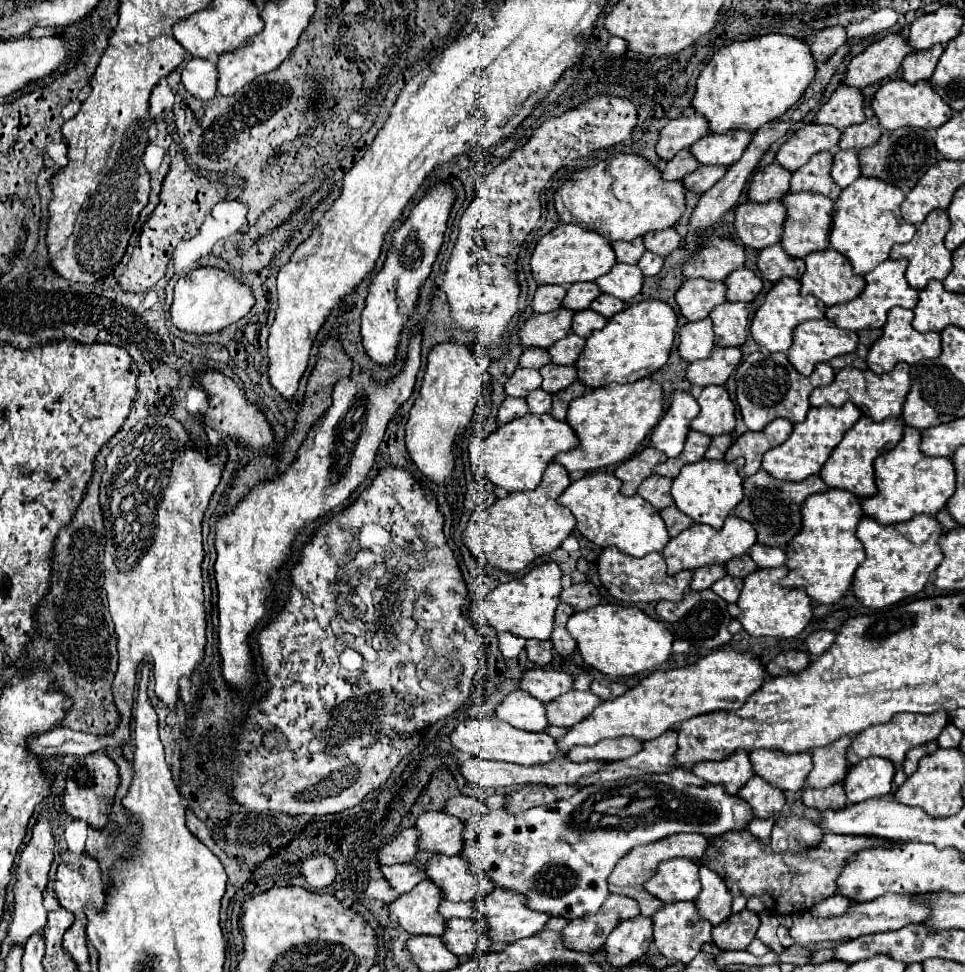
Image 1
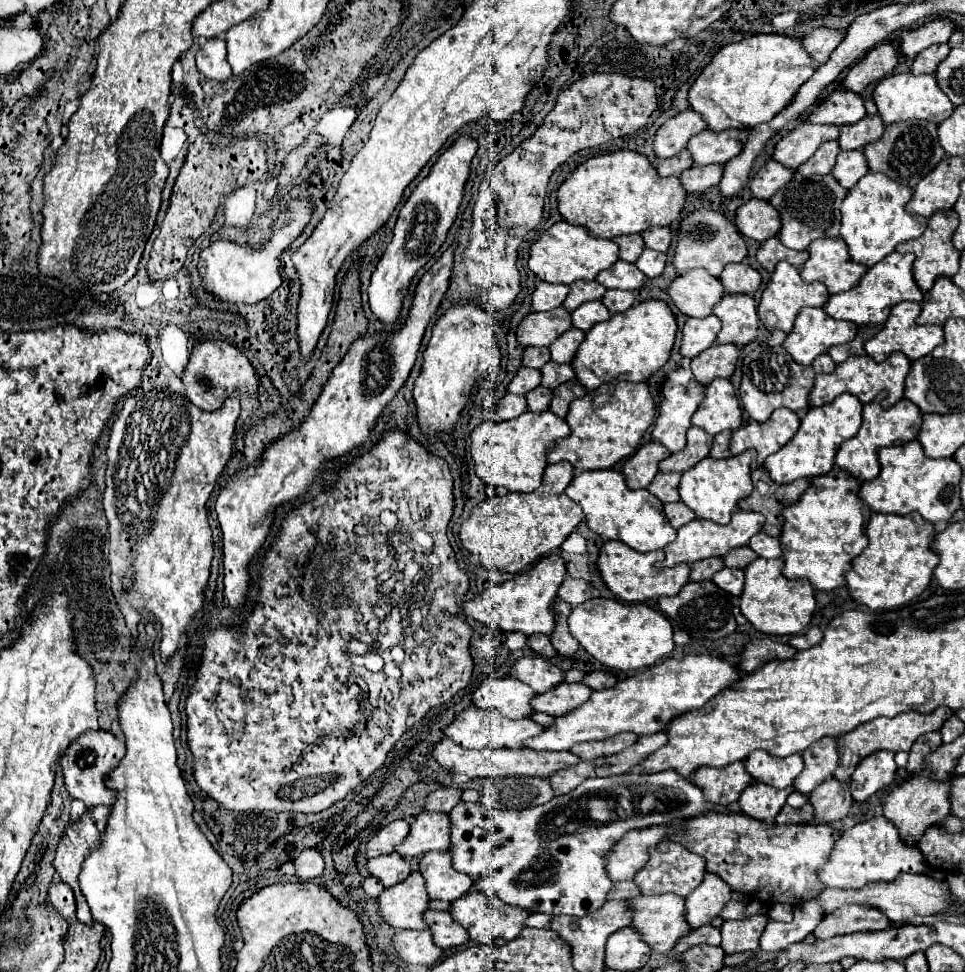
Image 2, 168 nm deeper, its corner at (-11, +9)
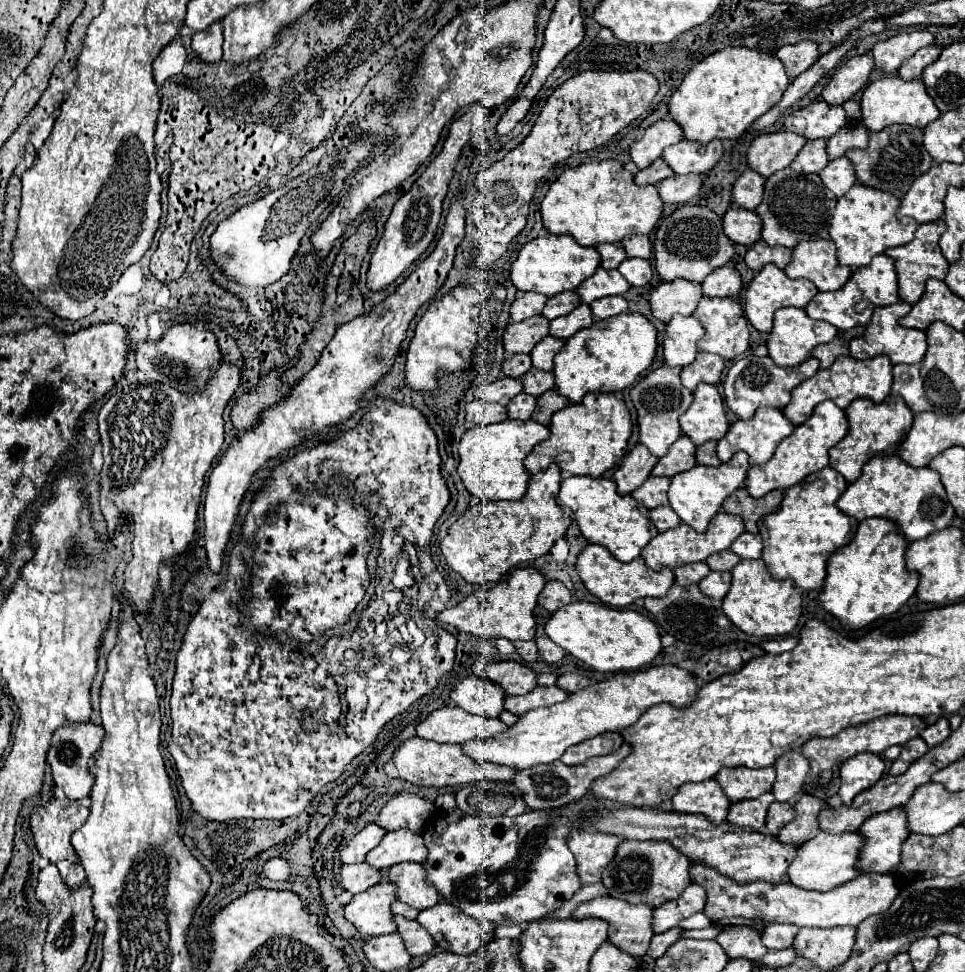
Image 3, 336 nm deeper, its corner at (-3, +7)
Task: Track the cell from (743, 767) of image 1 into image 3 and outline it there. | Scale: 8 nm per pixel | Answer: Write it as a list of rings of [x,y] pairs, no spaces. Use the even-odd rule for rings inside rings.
[[[715,778],[705,782],[687,782],[677,790],[673,796],[673,810],[677,812],[689,812],[689,814],[703,814],[715,824],[723,822],[727,818],[729,810],[729,798],[719,786]]]

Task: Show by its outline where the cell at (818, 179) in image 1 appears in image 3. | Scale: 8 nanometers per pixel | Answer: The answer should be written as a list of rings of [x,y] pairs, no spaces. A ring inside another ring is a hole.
[[[825,140],[807,142],[807,146],[803,146],[803,150],[791,162],[791,170],[795,170],[795,172],[821,172],[829,162],[825,148],[827,148]]]

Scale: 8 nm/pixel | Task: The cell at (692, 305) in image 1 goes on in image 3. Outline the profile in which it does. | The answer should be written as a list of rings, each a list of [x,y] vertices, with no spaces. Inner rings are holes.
[[[677,278],[673,282],[661,282],[651,294],[651,312],[657,320],[669,322],[671,316],[691,316],[703,298],[699,282]]]

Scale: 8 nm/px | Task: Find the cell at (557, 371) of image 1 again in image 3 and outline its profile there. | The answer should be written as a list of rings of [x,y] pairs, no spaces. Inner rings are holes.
[[[531,368],[527,374],[523,374],[519,378],[523,382],[523,392],[531,394],[531,396],[541,396],[545,390],[555,388],[555,378],[553,372],[543,372],[543,370],[535,370]]]

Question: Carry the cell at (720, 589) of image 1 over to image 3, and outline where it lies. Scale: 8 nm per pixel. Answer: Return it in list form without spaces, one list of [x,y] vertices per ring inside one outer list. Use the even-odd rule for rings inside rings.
[[[711,572],[707,578],[703,578],[699,582],[701,592],[707,594],[709,598],[715,598],[715,600],[721,600],[729,592],[729,586],[731,586],[731,578],[721,572]]]

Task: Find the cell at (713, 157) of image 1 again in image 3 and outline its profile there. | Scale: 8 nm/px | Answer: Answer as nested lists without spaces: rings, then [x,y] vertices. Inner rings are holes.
[[[681,140],[675,146],[669,146],[663,152],[663,160],[671,166],[675,174],[703,174],[709,172],[719,158],[723,156],[723,142],[711,140],[709,144],[693,142],[693,140]]]

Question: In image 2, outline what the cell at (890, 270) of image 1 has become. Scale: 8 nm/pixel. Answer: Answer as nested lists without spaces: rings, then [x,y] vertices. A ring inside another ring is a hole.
[[[891,252],[887,258],[883,258],[879,264],[871,266],[863,278],[859,280],[859,284],[851,290],[845,290],[841,294],[833,294],[829,296],[827,304],[823,306],[823,310],[837,320],[847,320],[853,322],[857,326],[863,324],[883,324],[891,312],[891,308],[899,302],[921,302],[923,300],[923,292],[919,290],[919,286],[915,284],[913,278],[913,254],[899,254],[899,252]]]

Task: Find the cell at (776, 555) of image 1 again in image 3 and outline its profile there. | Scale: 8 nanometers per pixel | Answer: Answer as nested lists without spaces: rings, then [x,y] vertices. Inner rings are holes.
[[[743,532],[743,534],[731,544],[731,550],[733,550],[739,558],[761,558],[763,540],[761,540],[759,534]]]

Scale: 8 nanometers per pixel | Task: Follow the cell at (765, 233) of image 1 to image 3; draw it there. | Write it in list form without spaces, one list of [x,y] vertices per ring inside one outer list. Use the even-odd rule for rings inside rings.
[[[731,206],[723,216],[723,232],[731,242],[751,246],[761,238],[761,216],[751,210]]]

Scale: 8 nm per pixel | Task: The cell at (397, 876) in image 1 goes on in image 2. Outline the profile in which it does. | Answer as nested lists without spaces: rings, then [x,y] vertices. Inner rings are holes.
[[[385,854],[385,856],[377,856],[377,858],[369,858],[367,860],[367,870],[373,878],[377,878],[385,888],[405,880],[411,874],[409,862],[405,858],[401,858],[399,854]]]

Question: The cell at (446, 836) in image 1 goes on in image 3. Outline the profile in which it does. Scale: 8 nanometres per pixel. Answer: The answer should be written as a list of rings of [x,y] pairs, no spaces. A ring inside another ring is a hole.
[[[395,830],[387,832],[383,842],[367,854],[367,864],[385,870],[399,862],[423,862],[427,858],[427,846],[421,832],[411,830]]]

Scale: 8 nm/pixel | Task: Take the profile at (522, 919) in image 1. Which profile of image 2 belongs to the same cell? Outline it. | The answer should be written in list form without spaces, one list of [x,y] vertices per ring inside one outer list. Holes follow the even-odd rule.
[[[475,890],[465,892],[459,900],[453,900],[447,912],[459,926],[467,930],[469,940],[479,942],[479,944],[489,944],[489,946],[503,946],[511,942],[523,930],[523,922],[529,916],[529,912],[523,912],[521,908],[507,906],[505,902],[495,902],[493,898]]]

